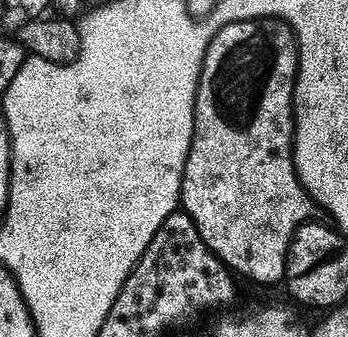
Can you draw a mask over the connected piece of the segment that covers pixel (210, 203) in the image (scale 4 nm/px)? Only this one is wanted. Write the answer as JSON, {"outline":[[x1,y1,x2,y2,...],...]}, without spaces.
{"outline":[[255,20,252,22,233,22,231,26,225,26,221,32,216,34,210,42,210,51,206,53,206,63,202,65,202,78,198,81,198,103,194,105,194,120,197,126,192,144,190,145,190,155,186,161,186,171,182,177,182,201,181,209,190,215,190,219,196,224,196,228,200,232,200,236,204,240,204,244,211,252,218,257,222,265,229,268,235,275,243,274,246,278,251,278,254,282,259,282,262,286,274,286,283,281,286,277,286,258,290,254,290,242,294,238,294,233,298,231,307,222,315,217,316,203,310,197,308,191,302,186,302,182,298,179,298,165,294,163,294,83,298,80,298,39,295,38,293,30,281,20]]}

